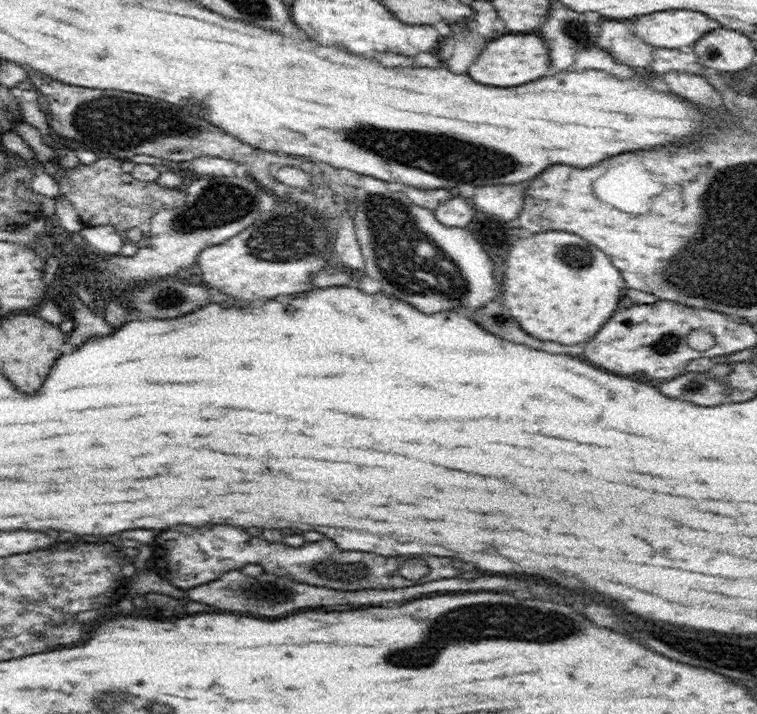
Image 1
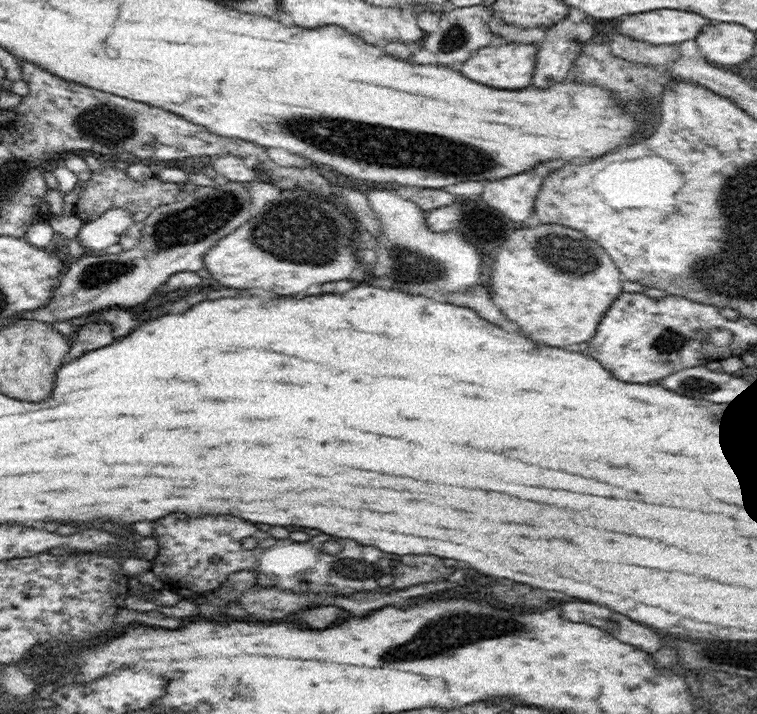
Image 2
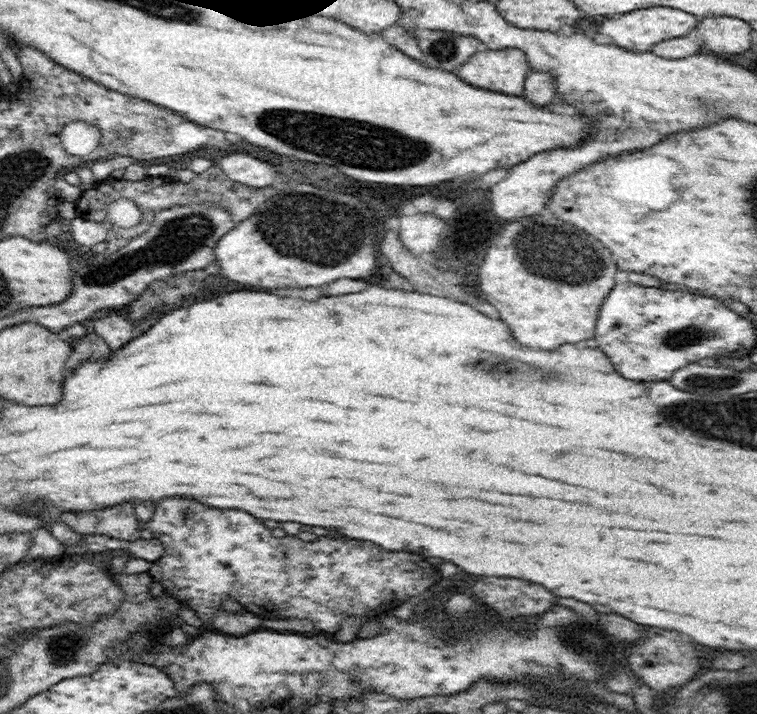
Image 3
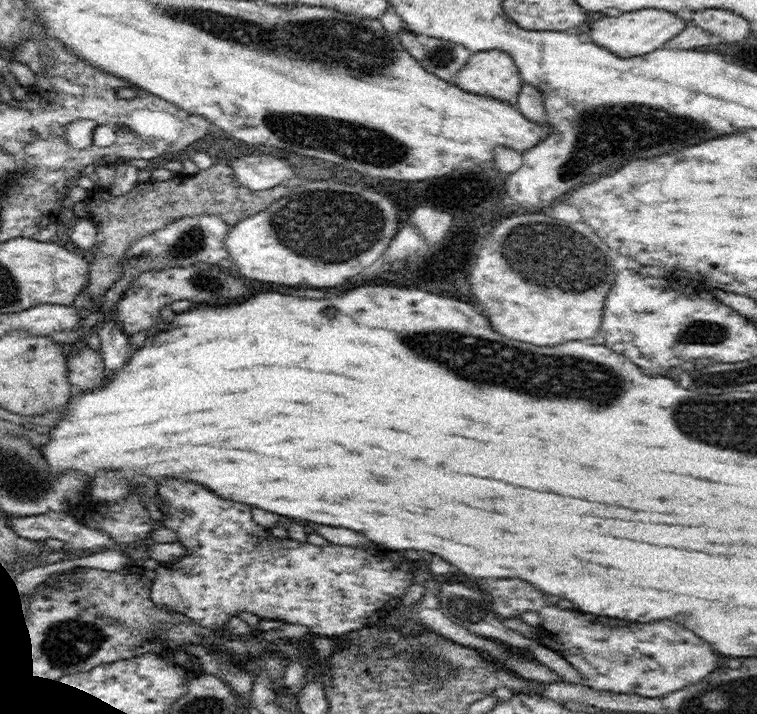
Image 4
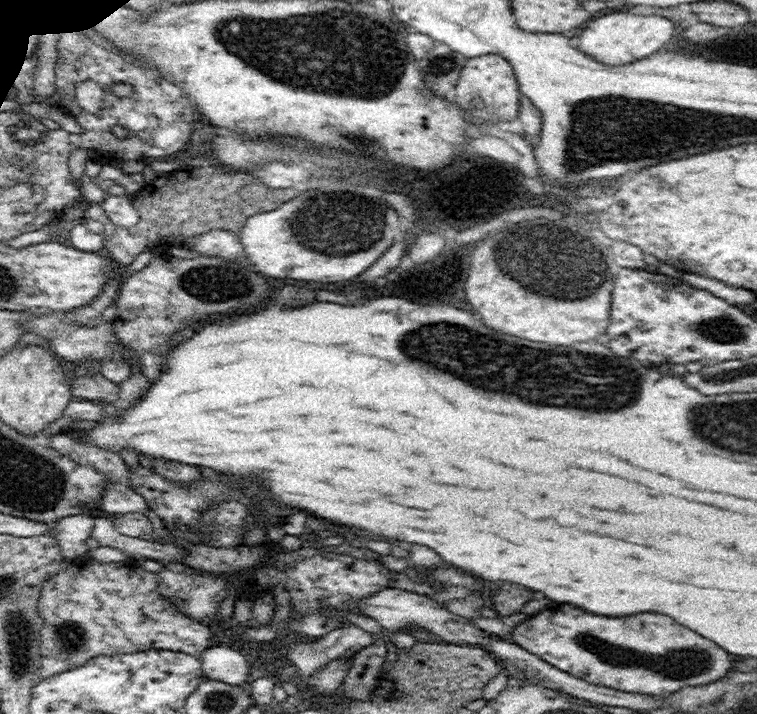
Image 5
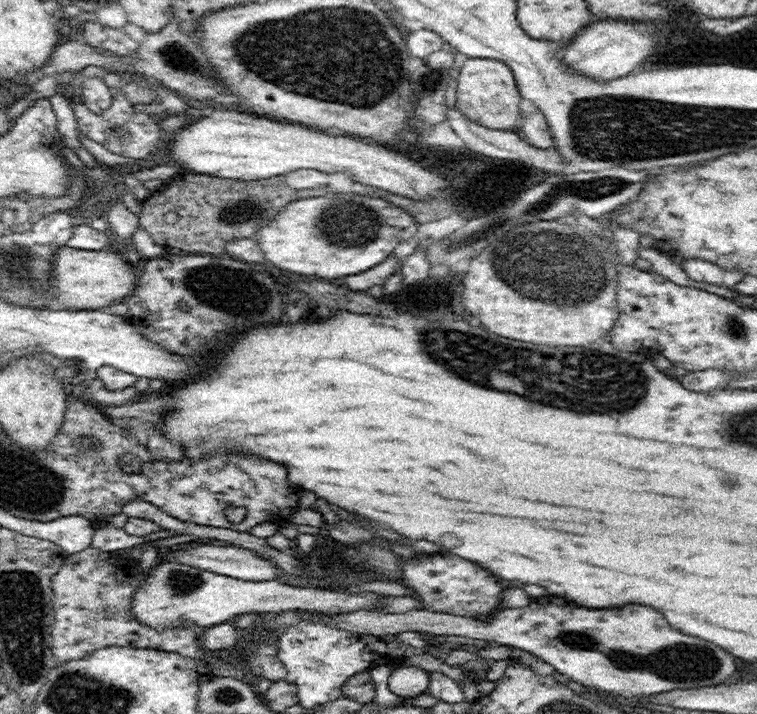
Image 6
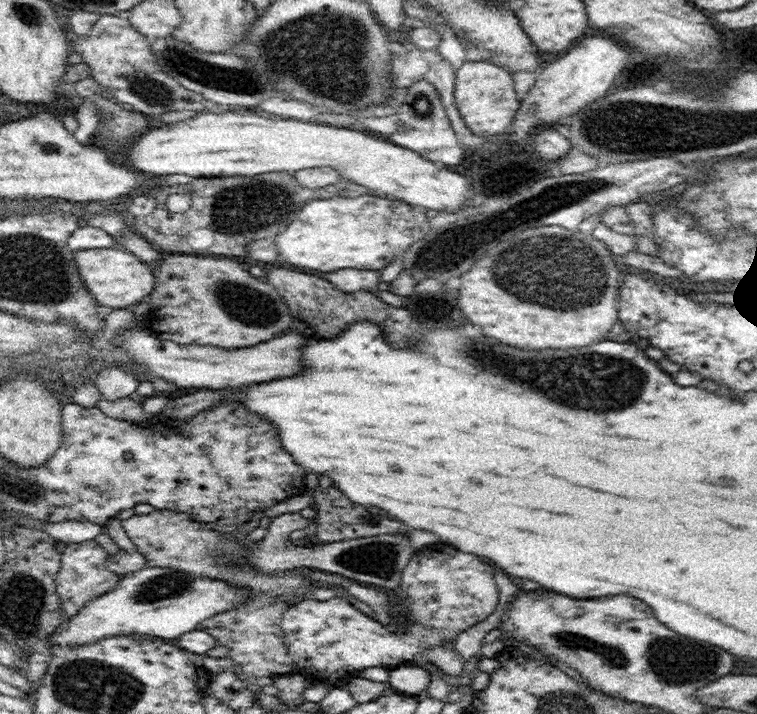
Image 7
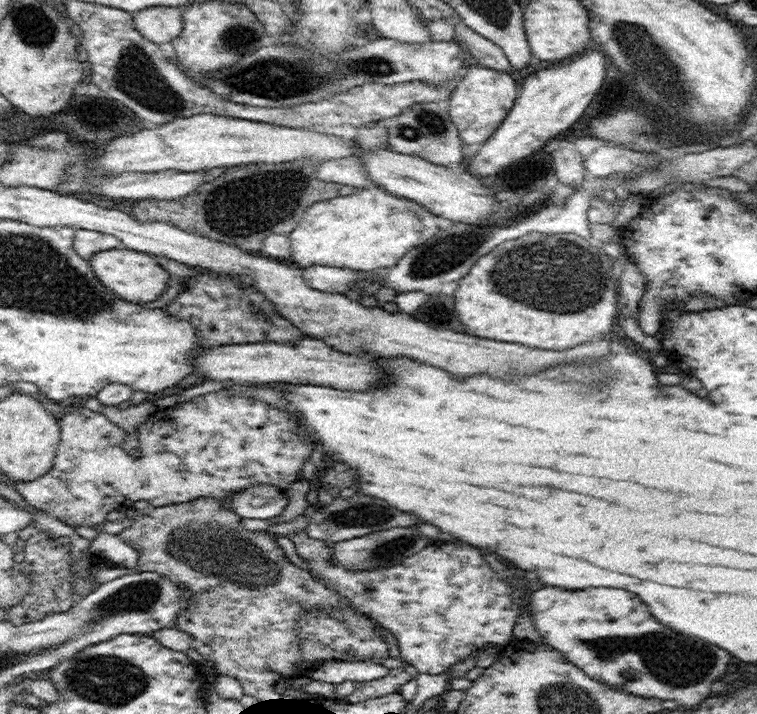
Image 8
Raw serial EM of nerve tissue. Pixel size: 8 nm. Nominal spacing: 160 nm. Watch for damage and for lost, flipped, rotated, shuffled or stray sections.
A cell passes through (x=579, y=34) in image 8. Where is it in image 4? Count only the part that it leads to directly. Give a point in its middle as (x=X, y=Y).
(x=543, y=10)

